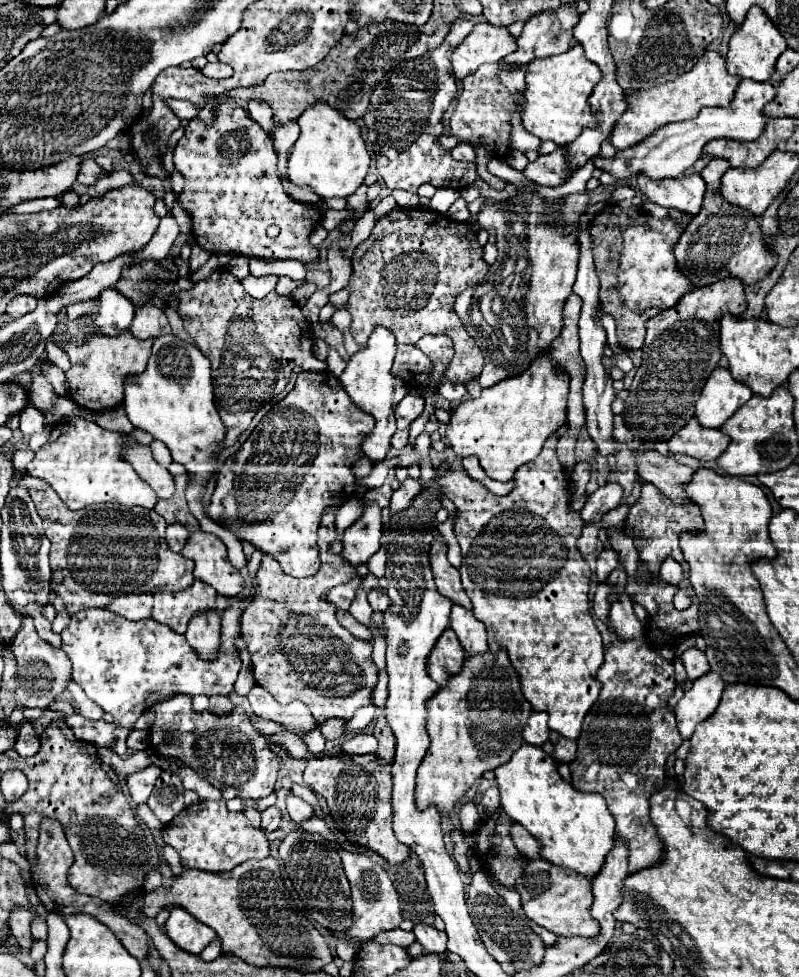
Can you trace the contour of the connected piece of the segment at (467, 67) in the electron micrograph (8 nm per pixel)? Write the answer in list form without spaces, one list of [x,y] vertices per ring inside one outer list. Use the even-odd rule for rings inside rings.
[[[487,21],[477,23],[463,43],[453,51],[453,75],[463,79],[477,71],[483,63],[497,63],[515,51],[517,39],[507,27],[491,25]]]

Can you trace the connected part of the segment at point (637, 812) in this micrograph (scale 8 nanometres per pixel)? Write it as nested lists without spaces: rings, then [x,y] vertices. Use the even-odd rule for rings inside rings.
[[[613,639],[605,649],[605,663],[597,679],[601,683],[601,693],[583,721],[581,737],[577,739],[577,757],[569,763],[571,783],[579,791],[595,791],[605,797],[619,835],[629,843],[629,873],[633,873],[663,857],[663,845],[649,819],[649,795],[663,785],[665,761],[683,741],[677,719],[667,705],[675,691],[675,673],[673,663],[659,657],[647,641],[619,643],[619,639]],[[593,763],[599,763],[599,773],[593,781],[585,781],[583,773]],[[627,775],[637,779],[635,789],[625,781]]]

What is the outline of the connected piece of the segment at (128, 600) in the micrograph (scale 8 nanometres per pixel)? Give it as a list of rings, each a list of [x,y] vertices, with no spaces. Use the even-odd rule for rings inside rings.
[[[139,593],[139,595],[123,595],[113,599],[107,609],[111,609],[117,615],[123,615],[125,619],[137,621],[147,619],[153,611],[153,595],[151,593]]]

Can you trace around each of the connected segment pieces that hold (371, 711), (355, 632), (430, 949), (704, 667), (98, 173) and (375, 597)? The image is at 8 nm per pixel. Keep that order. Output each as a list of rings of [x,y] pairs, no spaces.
[[[373,704],[359,708],[356,715],[349,720],[346,733],[355,732],[368,726],[373,719],[376,719],[375,710],[376,706]]]
[[[337,611],[337,619],[339,619],[339,623],[355,637],[355,639],[361,639],[361,641],[371,641],[373,639],[373,635],[371,635],[371,631],[365,627],[365,625],[361,625],[349,611]]]
[[[417,923],[413,927],[413,933],[415,933],[417,941],[425,947],[427,953],[443,953],[445,951],[447,935],[443,935],[443,931],[437,931],[433,925]]]
[[[689,647],[689,649],[681,655],[681,661],[683,661],[683,665],[685,665],[685,669],[687,669],[687,677],[689,677],[691,681],[697,679],[697,677],[701,677],[701,675],[705,675],[705,673],[709,671],[709,663],[707,663],[707,659],[705,659],[705,653],[699,651],[697,647]]]
[[[85,157],[83,159],[83,163],[81,163],[81,171],[79,171],[79,183],[83,183],[83,185],[93,185],[97,179],[101,179],[101,177],[105,177],[105,175],[109,175],[105,169],[101,169],[97,163],[95,163],[95,159],[91,159],[91,157]]]
[[[371,589],[371,591],[367,593],[367,599],[369,599],[373,611],[385,611],[385,609],[389,607],[389,597],[387,597],[387,593],[381,591],[381,589]]]

